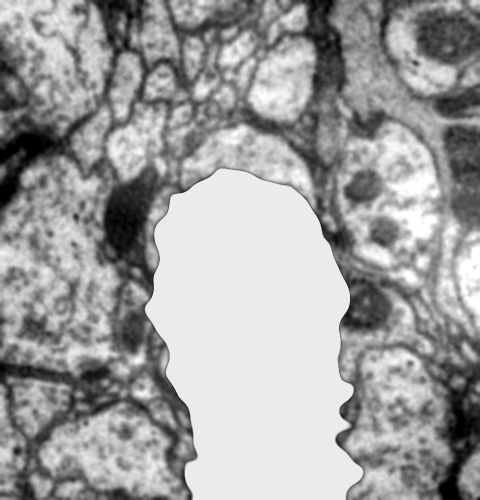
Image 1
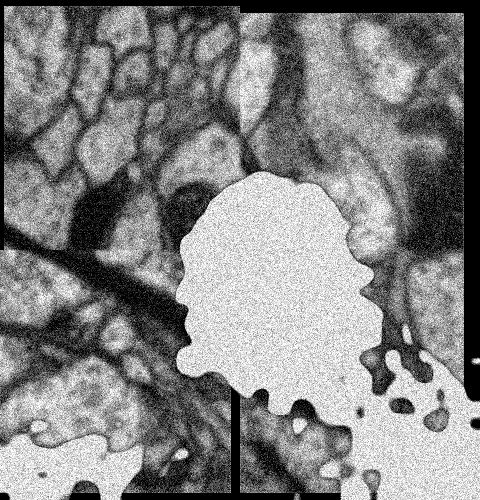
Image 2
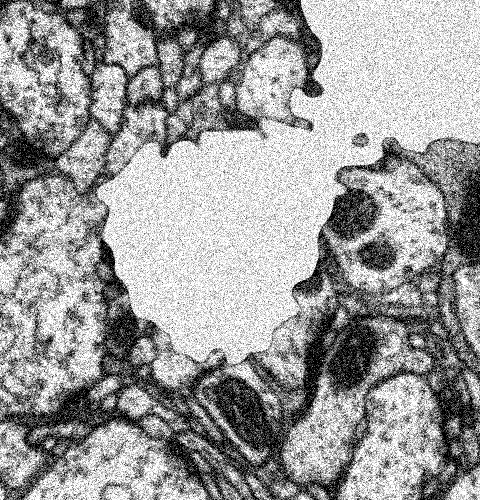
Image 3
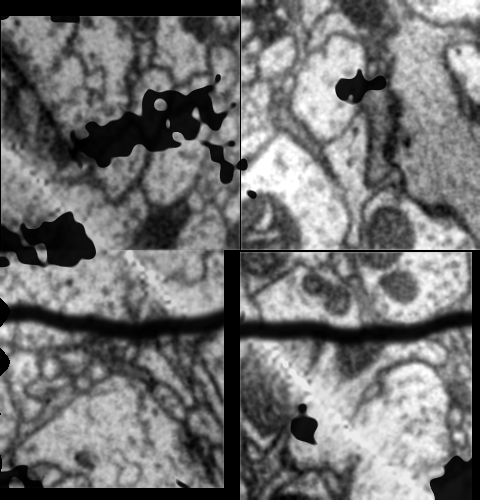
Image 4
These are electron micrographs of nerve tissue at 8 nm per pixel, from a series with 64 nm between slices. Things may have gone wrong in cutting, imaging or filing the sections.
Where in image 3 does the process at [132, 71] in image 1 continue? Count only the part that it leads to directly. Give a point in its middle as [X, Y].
[108, 82]

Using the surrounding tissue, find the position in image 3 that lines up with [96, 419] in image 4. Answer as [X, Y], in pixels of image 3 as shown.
[80, 473]

